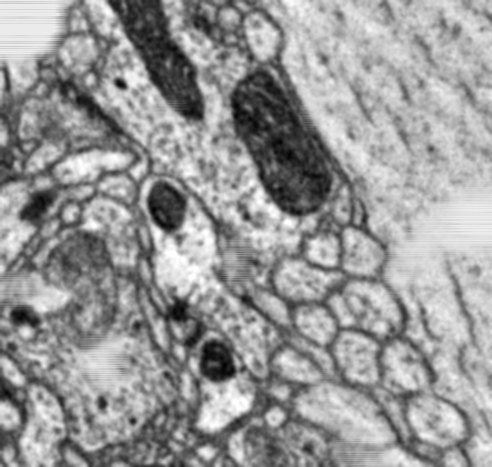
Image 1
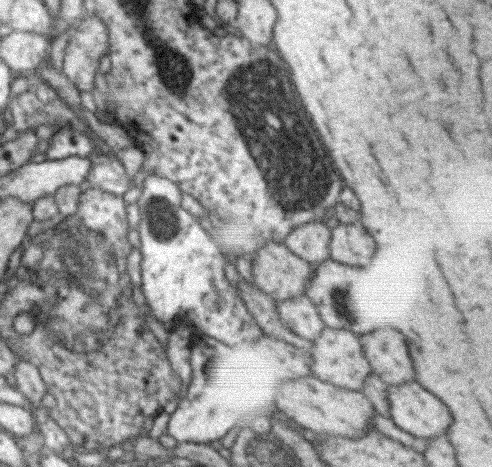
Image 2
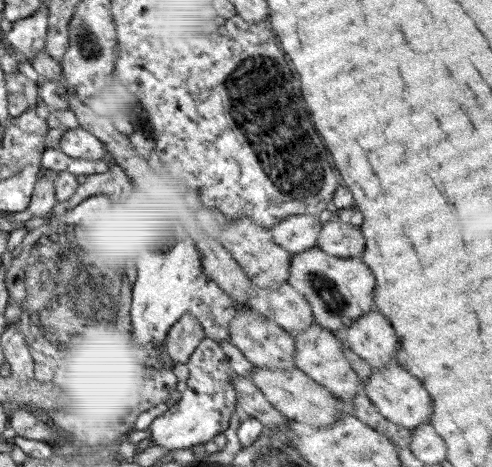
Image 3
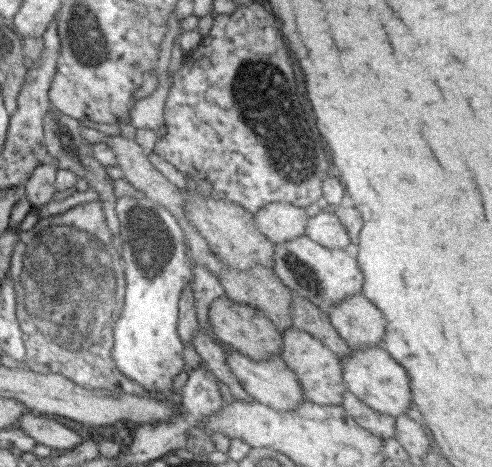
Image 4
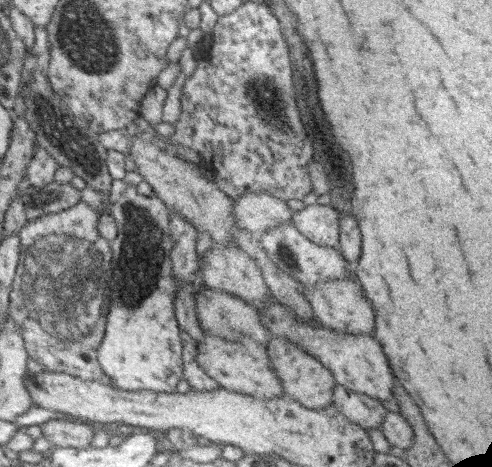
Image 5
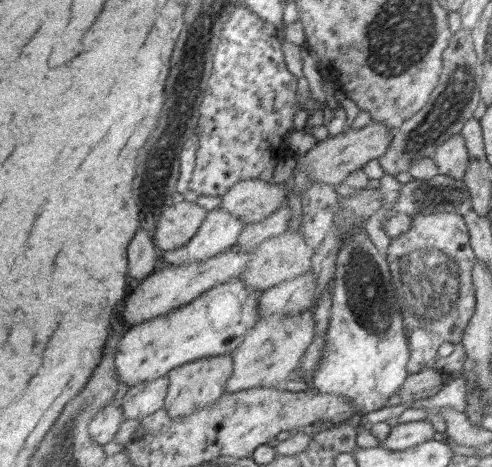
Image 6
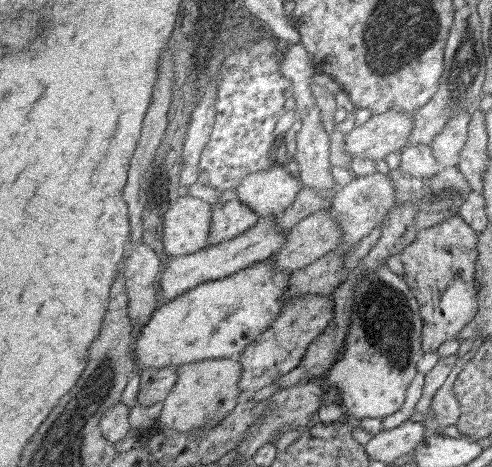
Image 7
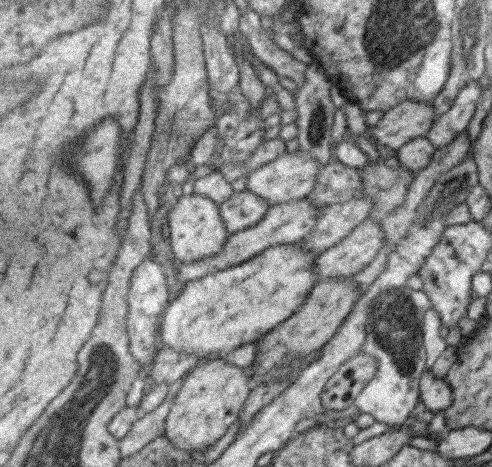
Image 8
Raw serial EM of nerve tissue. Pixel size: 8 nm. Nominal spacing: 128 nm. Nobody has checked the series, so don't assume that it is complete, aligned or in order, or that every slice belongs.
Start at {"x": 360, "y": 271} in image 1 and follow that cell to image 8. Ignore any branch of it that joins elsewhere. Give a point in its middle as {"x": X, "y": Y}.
{"x": 196, "y": 232}

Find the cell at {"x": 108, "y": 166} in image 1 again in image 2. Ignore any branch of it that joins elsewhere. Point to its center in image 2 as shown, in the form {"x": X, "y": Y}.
{"x": 28, "y": 184}

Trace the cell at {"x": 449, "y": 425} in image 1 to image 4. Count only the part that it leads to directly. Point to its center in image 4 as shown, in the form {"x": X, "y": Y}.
{"x": 372, "y": 375}

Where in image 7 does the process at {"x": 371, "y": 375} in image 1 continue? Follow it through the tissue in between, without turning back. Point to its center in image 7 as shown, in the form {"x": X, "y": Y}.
{"x": 207, "y": 391}

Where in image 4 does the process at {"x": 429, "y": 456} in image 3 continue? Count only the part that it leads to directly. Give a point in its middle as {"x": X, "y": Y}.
{"x": 406, "y": 433}

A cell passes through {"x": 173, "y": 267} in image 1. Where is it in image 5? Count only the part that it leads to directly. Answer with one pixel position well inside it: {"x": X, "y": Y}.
{"x": 141, "y": 351}

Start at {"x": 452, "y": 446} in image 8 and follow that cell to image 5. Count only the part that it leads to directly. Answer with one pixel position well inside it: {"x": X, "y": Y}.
{"x": 110, "y": 466}

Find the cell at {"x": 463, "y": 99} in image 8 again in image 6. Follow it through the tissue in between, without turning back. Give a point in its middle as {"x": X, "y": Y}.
{"x": 452, "y": 158}

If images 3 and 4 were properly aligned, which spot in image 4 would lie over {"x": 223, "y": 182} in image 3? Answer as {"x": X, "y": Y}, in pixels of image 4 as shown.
{"x": 223, "y": 182}

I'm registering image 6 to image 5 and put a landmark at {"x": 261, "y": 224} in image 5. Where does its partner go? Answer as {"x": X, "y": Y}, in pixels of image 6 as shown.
{"x": 230, "y": 224}

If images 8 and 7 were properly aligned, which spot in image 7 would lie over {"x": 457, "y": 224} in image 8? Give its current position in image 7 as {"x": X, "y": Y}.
{"x": 457, "y": 224}

